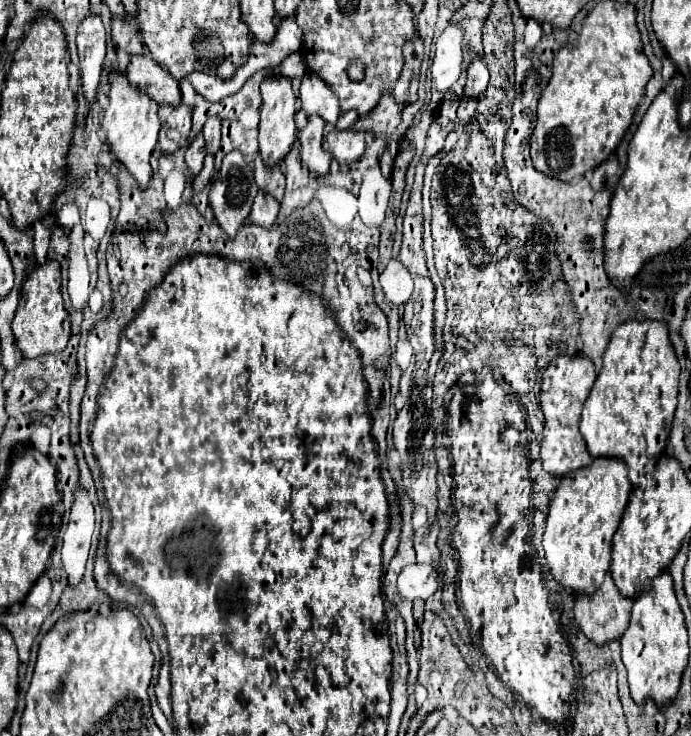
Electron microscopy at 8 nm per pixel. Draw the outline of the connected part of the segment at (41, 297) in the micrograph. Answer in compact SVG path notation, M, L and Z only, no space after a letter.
M47 261L45 265L39 265L25 279L11 329L15 335L15 343L25 359L35 359L39 355L59 353L65 349L71 337L71 321L61 295L61 265L57 261Z

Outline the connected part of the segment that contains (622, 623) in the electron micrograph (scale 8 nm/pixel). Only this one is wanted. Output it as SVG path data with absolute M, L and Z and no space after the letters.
M607 573L603 585L591 595L577 595L575 621L581 631L595 645L607 645L613 639L621 639L629 625L633 601L621 597L611 575Z

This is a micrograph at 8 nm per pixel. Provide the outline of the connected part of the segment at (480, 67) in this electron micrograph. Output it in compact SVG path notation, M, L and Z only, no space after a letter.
M475 57L467 67L467 83L465 83L465 95L469 97L481 97L481 93L487 89L489 71L481 57Z

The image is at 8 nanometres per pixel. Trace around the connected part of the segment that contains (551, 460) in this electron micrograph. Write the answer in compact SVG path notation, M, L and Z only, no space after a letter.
M557 355L555 361L545 369L541 375L541 409L545 413L545 429L543 429L543 443L541 443L541 459L543 469L553 477L565 477L571 471L587 467L593 459L587 451L585 439L579 431L579 419L583 401L589 397L591 387L595 383L595 367L591 359L583 355Z

